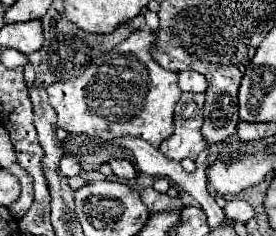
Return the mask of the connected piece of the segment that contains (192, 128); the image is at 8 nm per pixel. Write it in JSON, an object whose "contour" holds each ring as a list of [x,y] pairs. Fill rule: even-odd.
{"contour":[[[182,93],[174,109],[174,133],[160,145],[160,151],[168,159],[182,161],[188,157],[196,161],[200,151],[206,147],[200,135],[200,127],[204,121],[202,109],[204,109],[204,93],[200,95]]]}

